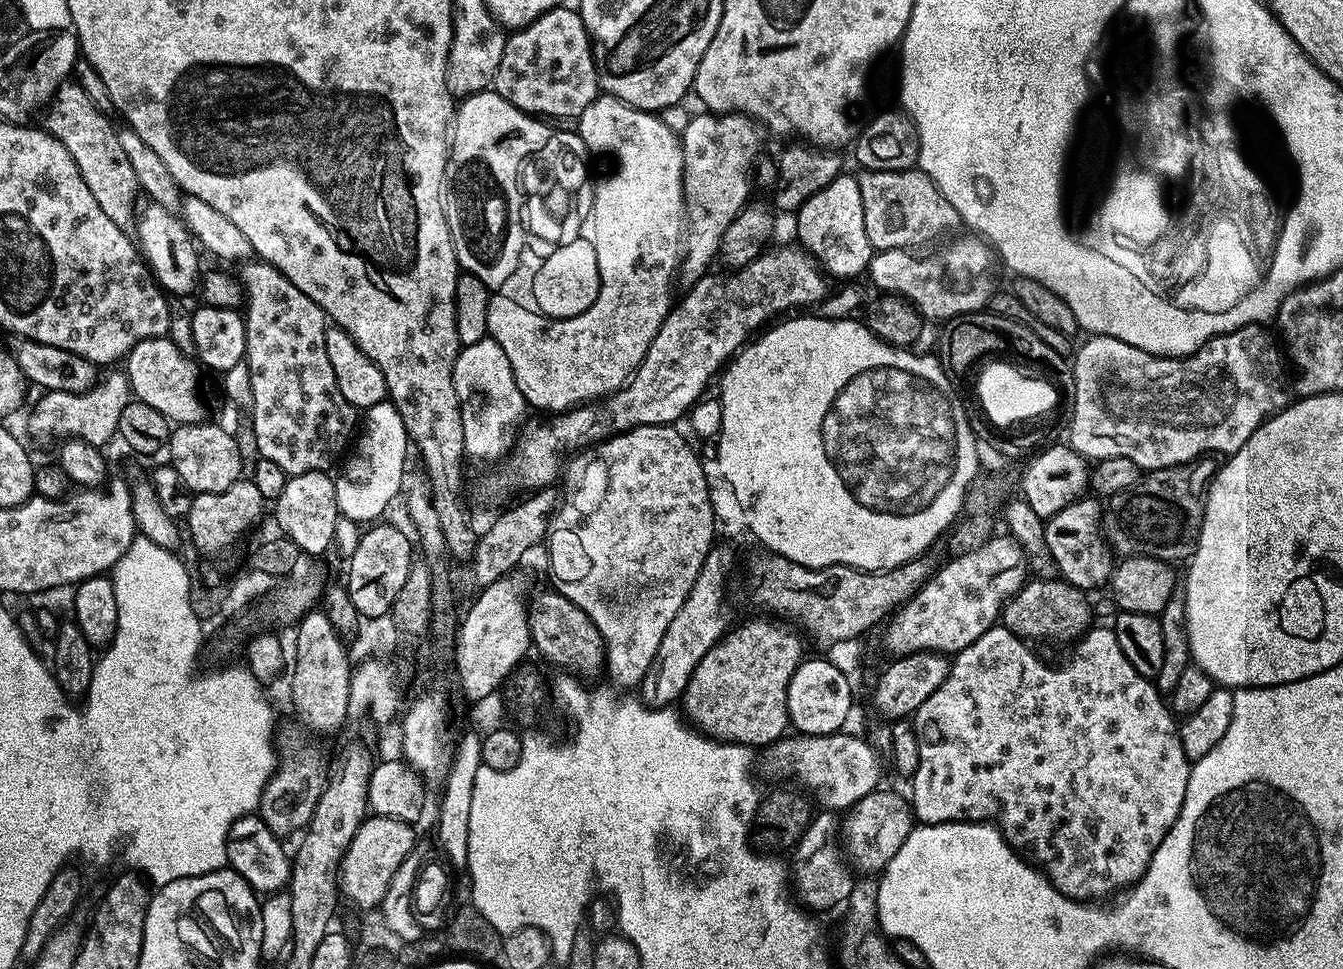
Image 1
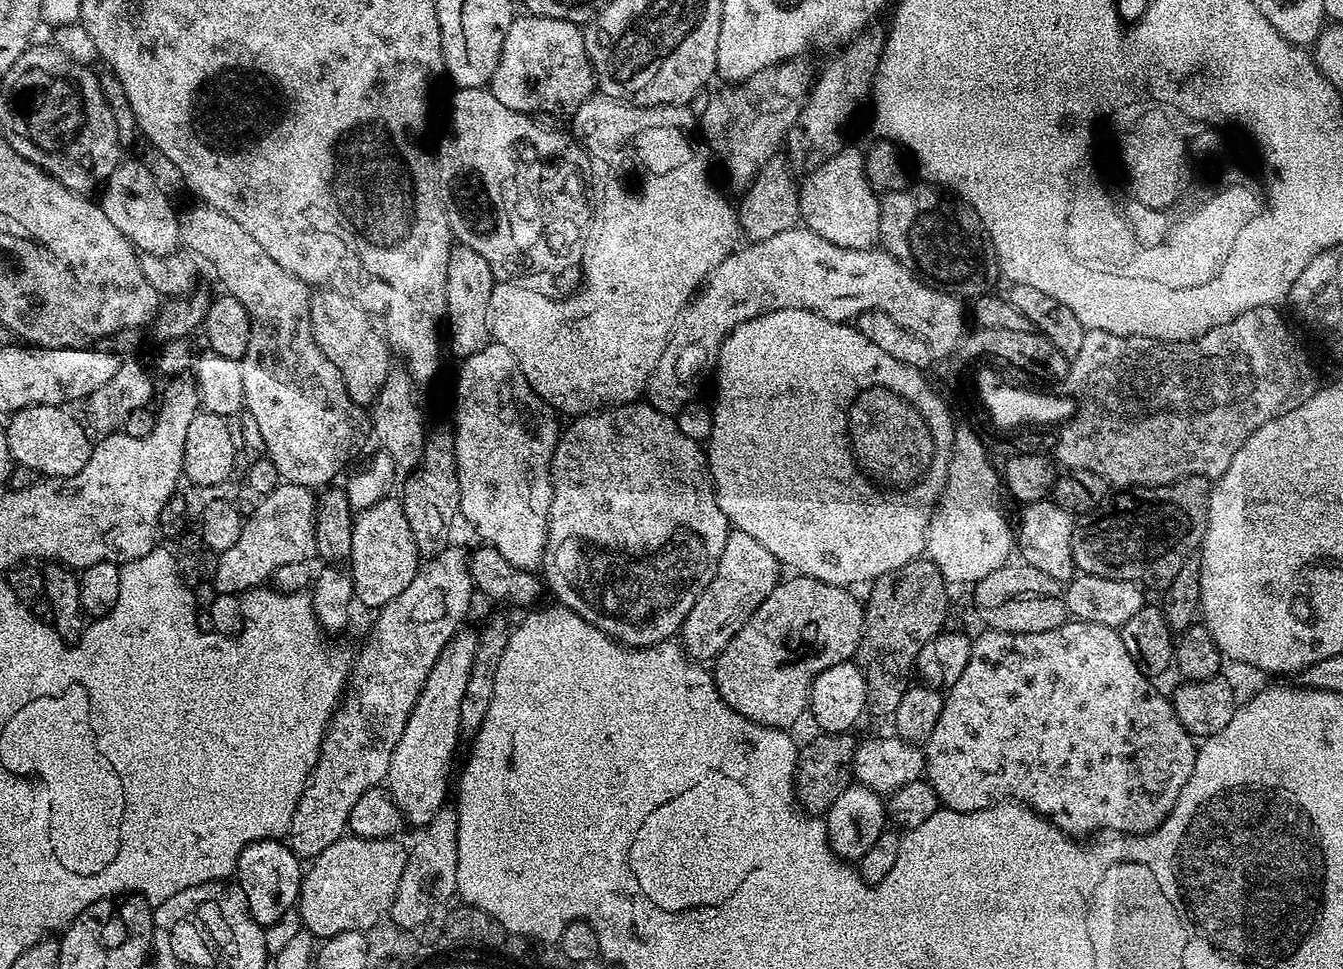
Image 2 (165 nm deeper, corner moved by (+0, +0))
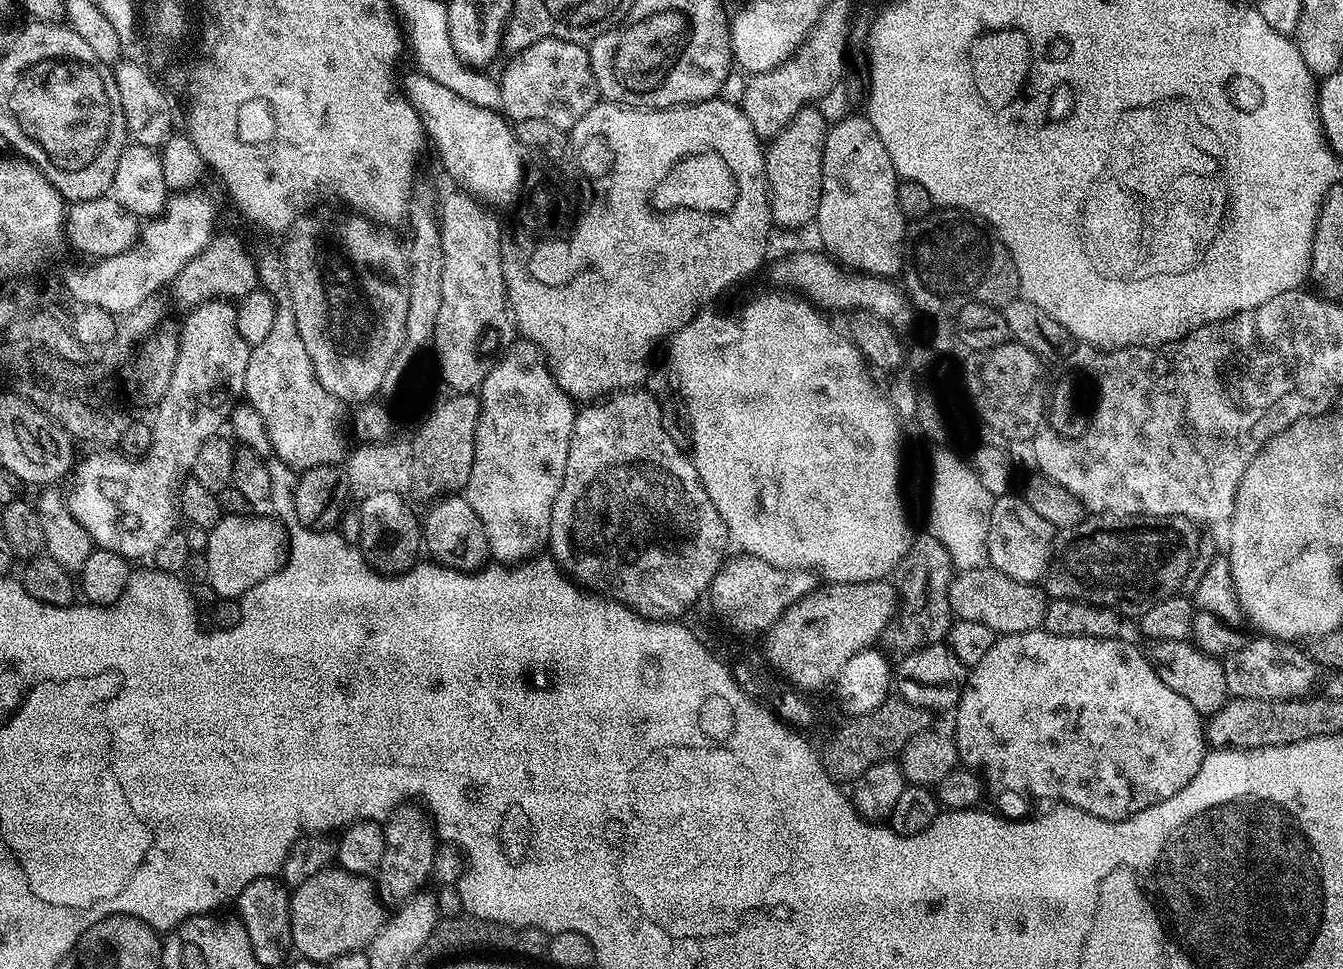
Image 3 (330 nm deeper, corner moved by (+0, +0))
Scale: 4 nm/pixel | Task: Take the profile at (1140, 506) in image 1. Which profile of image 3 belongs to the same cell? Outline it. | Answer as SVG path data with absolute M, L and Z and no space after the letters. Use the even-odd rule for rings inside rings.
M1085 515L1084 520L1074 527L1057 531L1046 573L1047 591L1054 600L1083 600L1086 604L1111 608L1124 618L1138 618L1150 610L1150 606L1179 593L1180 584L1187 578L1198 556L1196 547L1200 544L1200 536L1196 528L1193 521L1183 516Z

